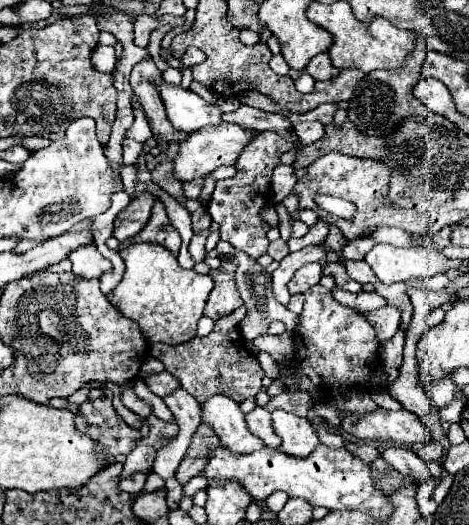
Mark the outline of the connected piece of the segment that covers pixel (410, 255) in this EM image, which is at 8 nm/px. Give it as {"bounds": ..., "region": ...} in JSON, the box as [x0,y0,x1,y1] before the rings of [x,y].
{"bounds":[365,243,437,285],"region":[[[379,243],[365,255],[365,261],[371,265],[377,279],[387,285],[397,281],[421,279],[421,273],[437,273],[437,253],[421,259],[421,247],[401,249]]]}

